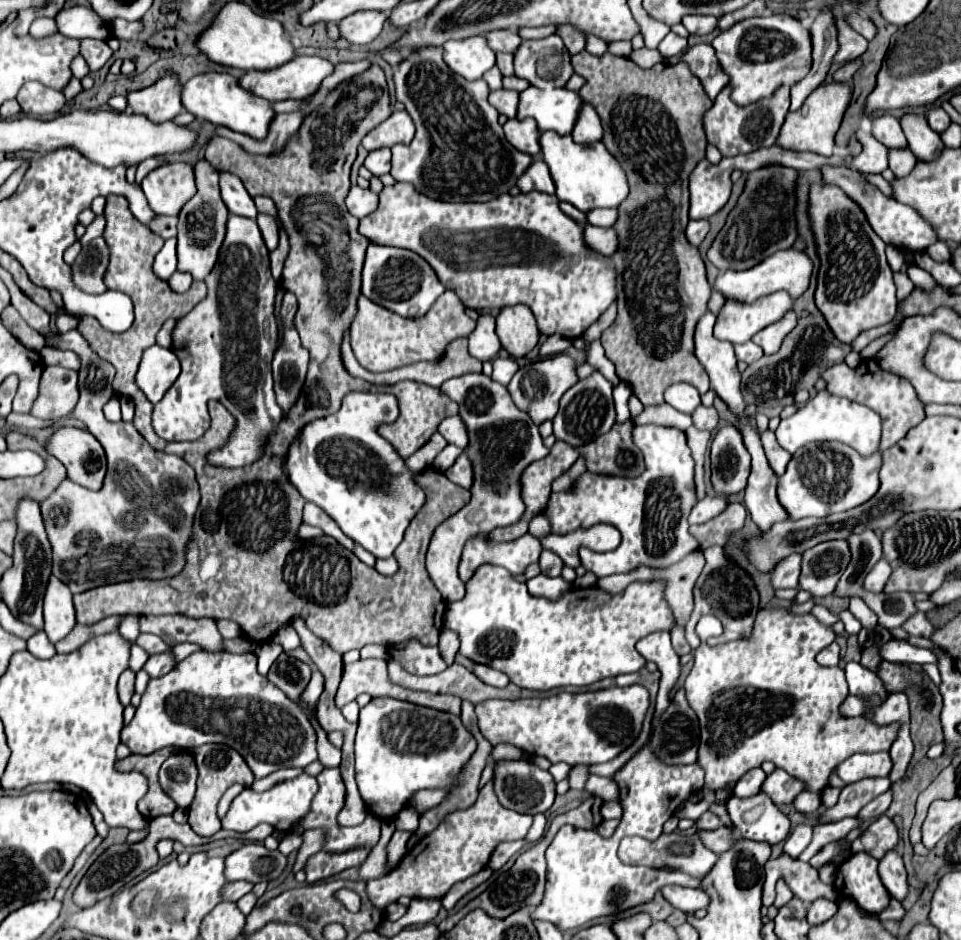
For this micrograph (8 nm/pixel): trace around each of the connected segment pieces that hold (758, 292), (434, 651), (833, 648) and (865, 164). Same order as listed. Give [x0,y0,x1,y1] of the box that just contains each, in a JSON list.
[[715,248,813,304],[389,640,447,676],[817,642,841,666],[851,130,889,174]]

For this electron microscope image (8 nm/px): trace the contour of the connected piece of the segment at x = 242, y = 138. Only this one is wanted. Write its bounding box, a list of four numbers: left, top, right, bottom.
[217,112,301,156]

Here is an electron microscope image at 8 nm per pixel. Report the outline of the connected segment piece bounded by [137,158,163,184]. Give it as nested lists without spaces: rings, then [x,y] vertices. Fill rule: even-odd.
[[[149,158],[149,160],[143,160],[139,166],[137,166],[137,184],[141,184],[141,180],[151,172],[155,170],[157,166],[161,166],[161,158]]]

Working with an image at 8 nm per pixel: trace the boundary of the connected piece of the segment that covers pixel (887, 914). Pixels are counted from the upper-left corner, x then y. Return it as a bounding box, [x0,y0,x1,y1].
[877,898,905,922]

